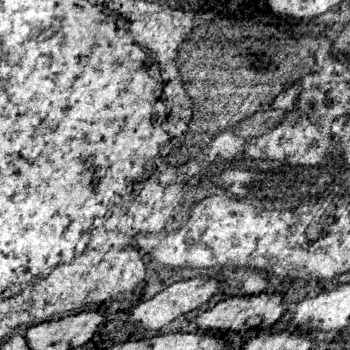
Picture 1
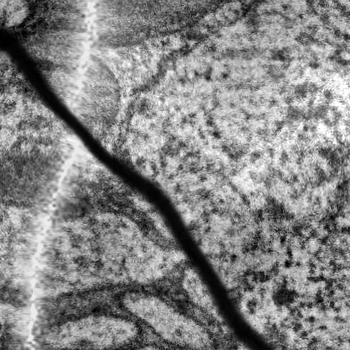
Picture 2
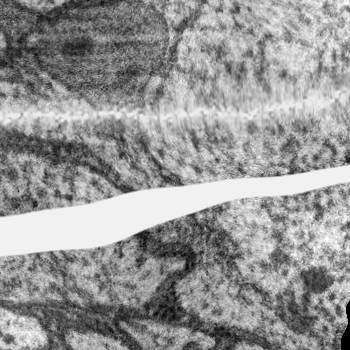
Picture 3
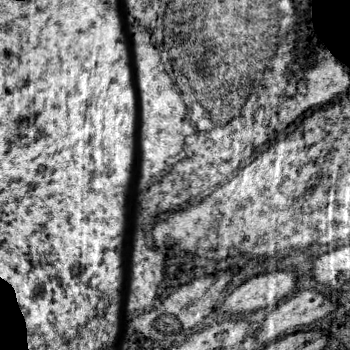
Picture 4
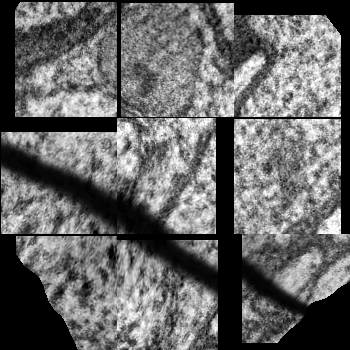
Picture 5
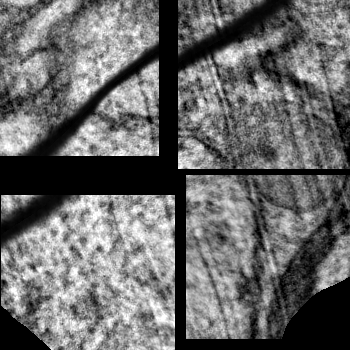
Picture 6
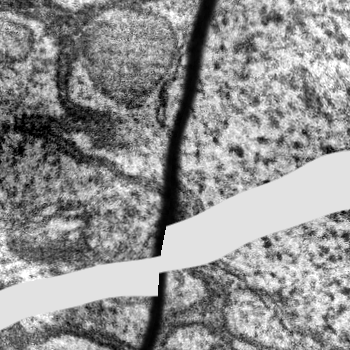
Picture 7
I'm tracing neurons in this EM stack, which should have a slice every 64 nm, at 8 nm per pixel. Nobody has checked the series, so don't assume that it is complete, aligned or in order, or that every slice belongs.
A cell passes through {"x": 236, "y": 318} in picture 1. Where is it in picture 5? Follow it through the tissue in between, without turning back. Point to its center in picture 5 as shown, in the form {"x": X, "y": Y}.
{"x": 298, "y": 272}

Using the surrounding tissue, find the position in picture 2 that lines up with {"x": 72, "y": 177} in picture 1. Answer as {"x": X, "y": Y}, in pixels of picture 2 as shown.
{"x": 221, "y": 216}

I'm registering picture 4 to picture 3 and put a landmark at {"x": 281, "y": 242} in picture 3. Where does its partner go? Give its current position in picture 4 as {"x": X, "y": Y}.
{"x": 105, "y": 235}

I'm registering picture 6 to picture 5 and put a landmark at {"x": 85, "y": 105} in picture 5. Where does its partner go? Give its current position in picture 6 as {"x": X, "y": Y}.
{"x": 233, "y": 215}

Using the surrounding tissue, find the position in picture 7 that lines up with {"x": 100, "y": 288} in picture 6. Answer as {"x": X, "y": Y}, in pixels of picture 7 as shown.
{"x": 289, "y": 97}

